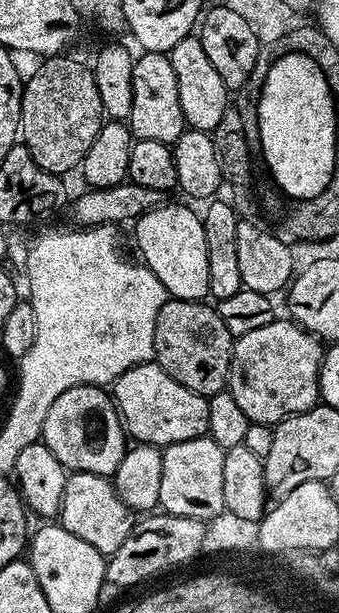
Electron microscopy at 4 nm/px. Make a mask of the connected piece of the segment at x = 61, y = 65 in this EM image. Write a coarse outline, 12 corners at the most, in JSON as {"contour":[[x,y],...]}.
{"contour":[[48,56],[26,78],[22,144],[37,167],[82,166],[105,120],[94,72]]}

